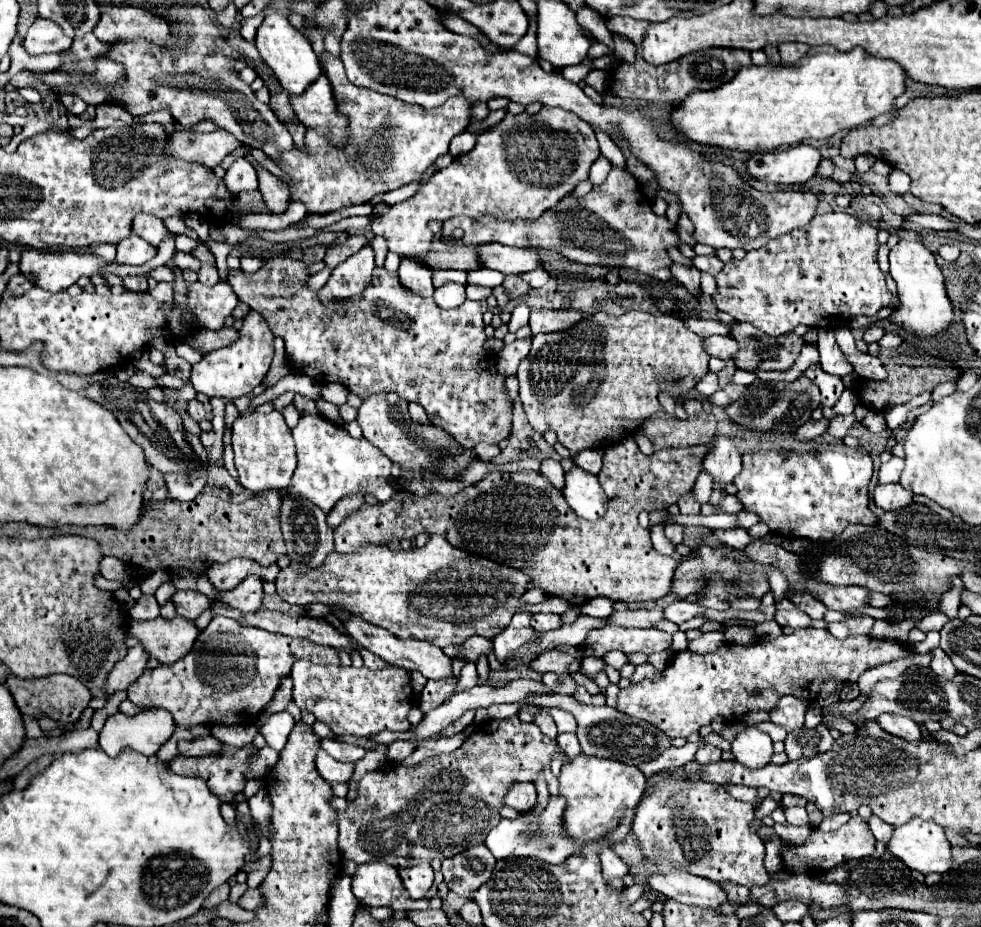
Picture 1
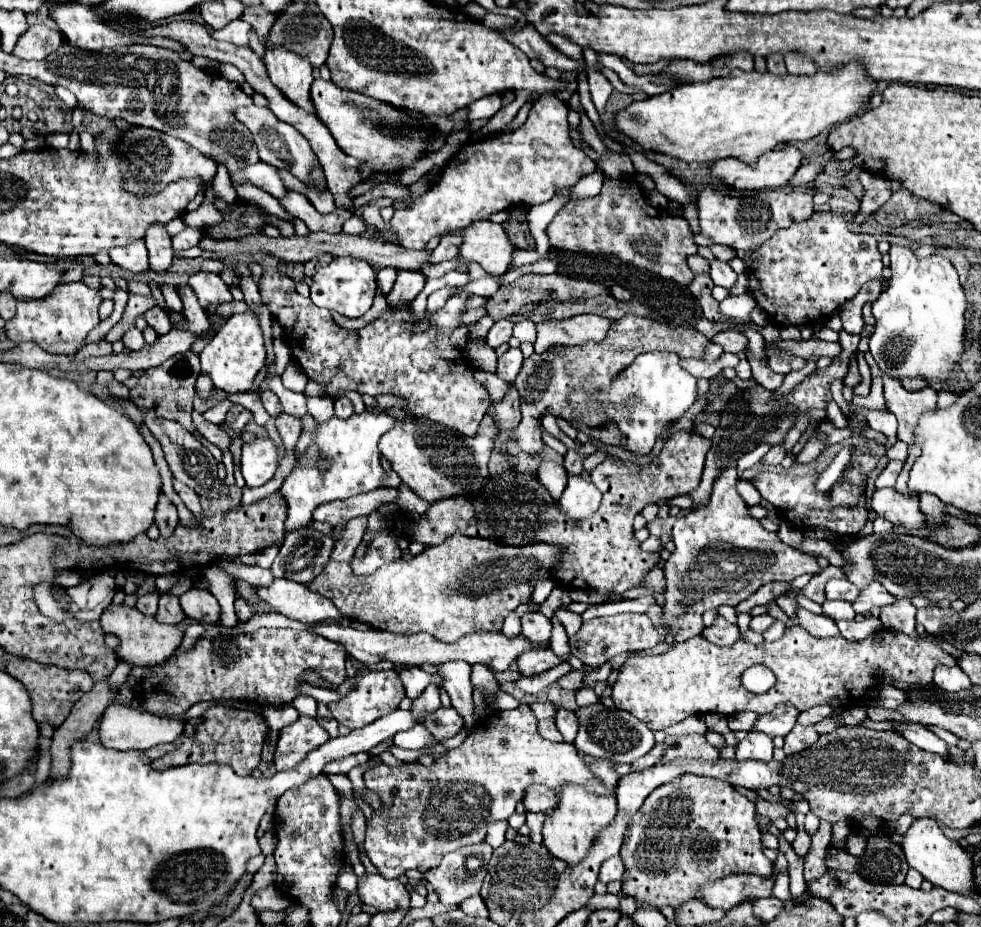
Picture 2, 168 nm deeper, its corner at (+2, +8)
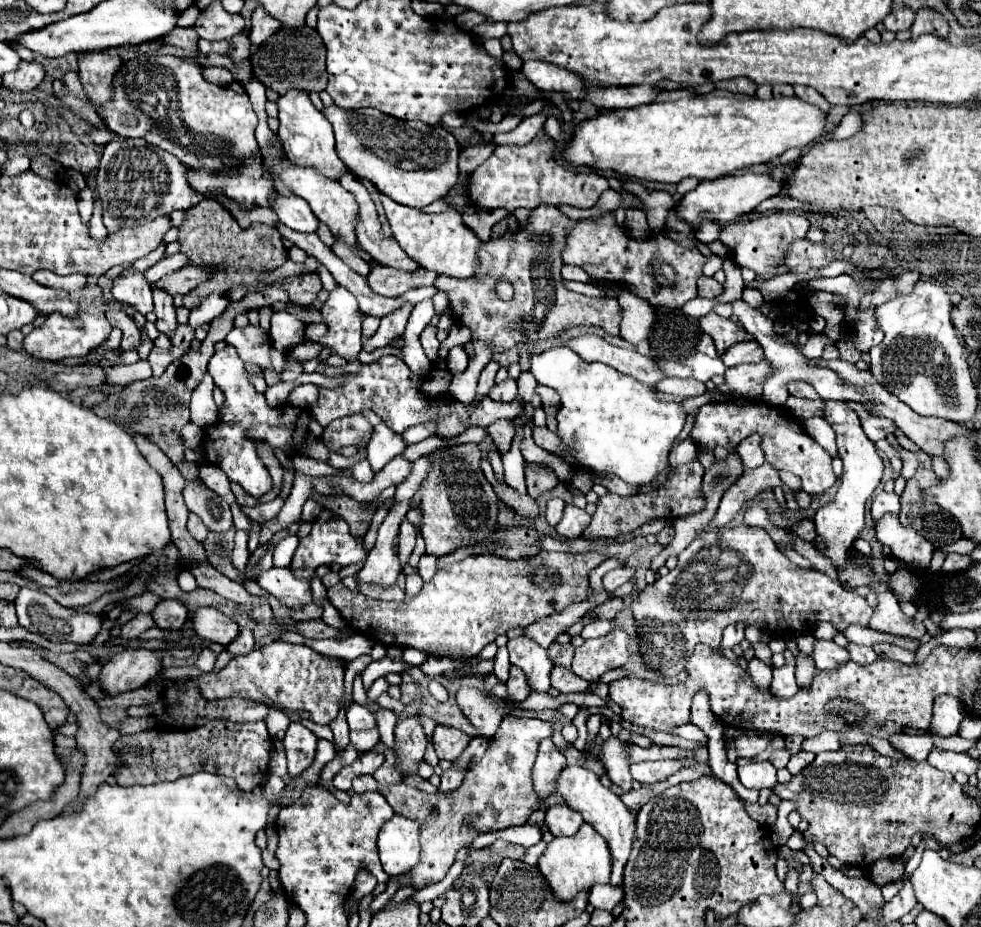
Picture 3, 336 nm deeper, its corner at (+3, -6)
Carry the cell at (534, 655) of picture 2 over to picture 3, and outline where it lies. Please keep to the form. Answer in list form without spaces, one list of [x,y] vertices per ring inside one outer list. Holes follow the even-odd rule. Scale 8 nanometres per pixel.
[[[511,666],[509,680],[507,680],[507,700],[523,702],[527,696],[529,696],[529,686],[525,674],[517,666]]]

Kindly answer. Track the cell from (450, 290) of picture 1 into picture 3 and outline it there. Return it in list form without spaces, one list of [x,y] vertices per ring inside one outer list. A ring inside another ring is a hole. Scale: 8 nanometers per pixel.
[[[427,326],[427,330],[421,334],[421,346],[431,364],[435,364],[439,360],[439,346],[441,346],[441,342],[435,338],[435,326]]]

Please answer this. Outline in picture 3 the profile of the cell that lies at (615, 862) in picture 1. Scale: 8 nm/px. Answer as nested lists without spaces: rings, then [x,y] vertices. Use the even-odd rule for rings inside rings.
[[[597,884],[589,892],[589,904],[601,910],[613,910],[623,900],[623,890],[611,884]]]

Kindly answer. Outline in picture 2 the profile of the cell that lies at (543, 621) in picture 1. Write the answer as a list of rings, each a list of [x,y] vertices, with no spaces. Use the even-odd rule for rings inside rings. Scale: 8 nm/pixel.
[[[528,612],[522,616],[522,634],[532,642],[548,642],[552,632],[552,622],[542,612]]]

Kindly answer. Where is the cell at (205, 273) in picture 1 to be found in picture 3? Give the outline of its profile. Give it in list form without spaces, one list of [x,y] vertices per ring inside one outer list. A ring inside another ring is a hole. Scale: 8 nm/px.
[[[211,294],[207,298],[201,300],[201,306],[197,310],[191,310],[191,316],[189,316],[189,326],[195,330],[197,326],[205,324],[205,322],[211,322],[213,318],[221,316],[227,308],[227,298],[225,296],[217,296],[217,294]]]

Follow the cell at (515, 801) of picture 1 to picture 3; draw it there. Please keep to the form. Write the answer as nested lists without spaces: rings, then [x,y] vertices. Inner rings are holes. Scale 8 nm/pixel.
[[[565,804],[551,806],[545,816],[545,824],[549,826],[553,836],[573,836],[583,822],[583,816],[577,814],[577,810],[567,810]]]

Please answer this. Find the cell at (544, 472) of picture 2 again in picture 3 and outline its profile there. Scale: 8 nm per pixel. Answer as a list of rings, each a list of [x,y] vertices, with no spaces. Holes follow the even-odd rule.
[[[559,498],[549,500],[549,504],[547,504],[547,512],[545,512],[549,526],[555,528],[555,526],[559,524],[559,520],[561,520],[561,516],[563,516],[563,508],[565,508],[565,502],[563,502],[563,500],[559,500]]]

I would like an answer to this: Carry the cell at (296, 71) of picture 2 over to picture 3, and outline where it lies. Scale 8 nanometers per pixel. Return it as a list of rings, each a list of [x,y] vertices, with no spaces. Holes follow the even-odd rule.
[[[289,90],[285,96],[279,98],[277,106],[279,106],[279,122],[281,122],[277,136],[281,138],[287,158],[297,166],[315,168],[325,178],[337,182],[337,178],[341,178],[341,170],[347,170],[347,166],[341,162],[341,158],[335,152],[335,136],[329,120],[311,104],[309,94],[301,90]]]

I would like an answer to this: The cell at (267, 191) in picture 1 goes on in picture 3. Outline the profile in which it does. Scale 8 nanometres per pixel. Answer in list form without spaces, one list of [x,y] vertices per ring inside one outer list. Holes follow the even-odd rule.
[[[335,242],[335,246],[331,248],[353,272],[357,272],[357,274],[361,274],[363,278],[367,278],[367,274],[369,274],[369,270],[371,270],[371,266],[365,262],[365,260],[361,260],[361,256],[357,254],[357,250],[353,250],[353,248],[349,248],[347,244],[343,244],[343,242]]]

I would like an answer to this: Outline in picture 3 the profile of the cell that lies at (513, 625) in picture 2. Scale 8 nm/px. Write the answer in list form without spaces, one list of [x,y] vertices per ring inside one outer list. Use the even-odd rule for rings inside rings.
[[[501,646],[499,652],[497,652],[497,656],[495,656],[495,676],[499,678],[501,684],[505,684],[505,680],[507,680],[509,666],[511,666],[511,662],[509,662],[509,652],[507,652],[505,646]]]

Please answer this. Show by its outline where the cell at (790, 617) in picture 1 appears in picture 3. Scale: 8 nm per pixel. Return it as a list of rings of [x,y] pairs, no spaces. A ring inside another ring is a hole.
[[[815,640],[813,660],[817,670],[835,670],[837,666],[843,666],[849,662],[849,652],[841,646],[837,646],[833,640]]]

